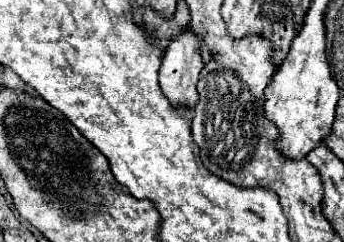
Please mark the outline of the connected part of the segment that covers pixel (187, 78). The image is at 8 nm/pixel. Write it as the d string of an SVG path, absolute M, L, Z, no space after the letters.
M191 31L179 33L167 47L163 63L159 69L159 85L163 95L171 101L173 107L183 107L193 113L199 103L197 81L203 69L199 55L201 43L191 35Z

